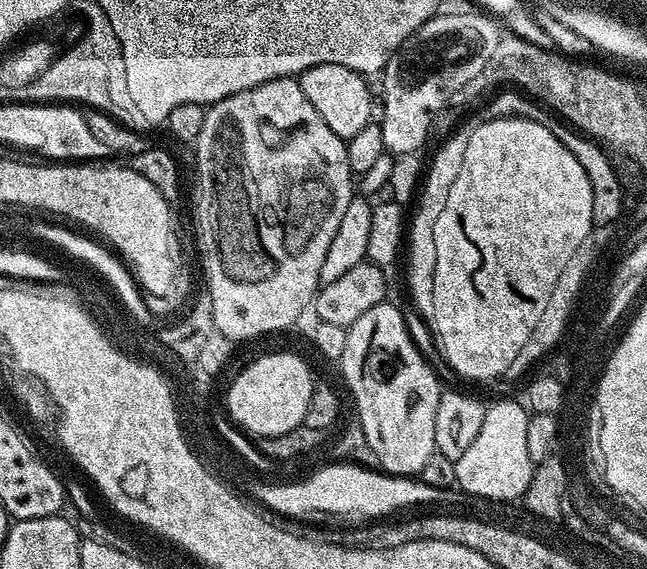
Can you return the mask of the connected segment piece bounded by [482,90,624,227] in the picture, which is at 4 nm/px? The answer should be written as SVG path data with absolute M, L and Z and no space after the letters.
M520 90L504 91L508 92L498 93L485 106L484 114L482 114L483 119L500 120L504 116L527 116L537 120L546 130L550 130L550 134L554 134L554 138L558 138L558 142L562 142L562 146L566 146L566 150L570 150L570 154L574 154L574 158L578 158L578 163L582 166L582 170L586 170L586 178L590 178L590 186L594 194L593 225L598 227L615 225L615 220L619 218L620 211L624 208L624 188L620 185L620 176L616 173L616 168L612 165L611 158L607 156L609 153L592 137L585 136L582 132L577 132L568 121L561 120L551 108L541 104L539 100Z

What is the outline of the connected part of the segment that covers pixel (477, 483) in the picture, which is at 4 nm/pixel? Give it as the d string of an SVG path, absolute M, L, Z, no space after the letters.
M519 399L516 400L500 400L485 407L478 438L474 438L466 454L455 461L459 491L481 496L484 500L519 501L530 486L534 469L530 454L526 451L526 426L530 413Z

